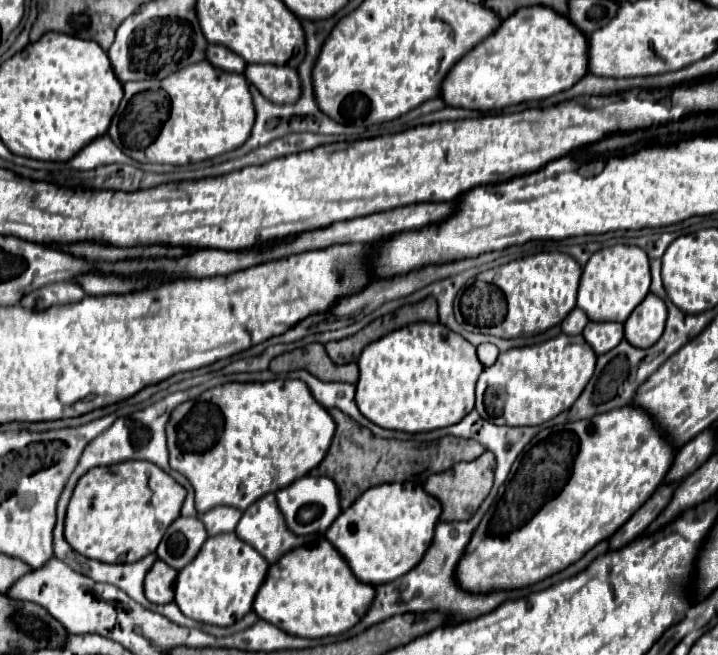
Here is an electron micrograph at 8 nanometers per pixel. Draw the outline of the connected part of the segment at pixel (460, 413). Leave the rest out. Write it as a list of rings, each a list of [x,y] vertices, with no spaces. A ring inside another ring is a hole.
[[[416,322],[386,334],[384,338],[368,344],[358,360],[360,378],[356,382],[358,410],[380,428],[402,432],[428,432],[460,422],[474,408],[474,386],[484,366],[476,356],[476,348],[460,334],[442,324]]]

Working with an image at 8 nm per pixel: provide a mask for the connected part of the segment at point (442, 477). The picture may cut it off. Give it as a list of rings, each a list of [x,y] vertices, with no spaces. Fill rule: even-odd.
[[[484,452],[482,456],[478,456],[472,462],[460,462],[456,466],[452,466],[450,470],[444,470],[440,474],[428,476],[428,480],[424,482],[424,490],[428,494],[432,494],[442,504],[440,522],[468,520],[478,510],[478,506],[484,502],[484,498],[488,496],[488,492],[492,488],[494,468],[496,468],[494,456],[490,452]]]

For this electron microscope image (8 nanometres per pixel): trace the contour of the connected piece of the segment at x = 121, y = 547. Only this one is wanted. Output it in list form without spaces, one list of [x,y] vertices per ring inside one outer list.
[[[146,460],[92,468],[74,486],[66,508],[64,538],[86,558],[108,564],[136,562],[156,550],[166,528],[180,516],[184,494],[186,490],[172,476]]]

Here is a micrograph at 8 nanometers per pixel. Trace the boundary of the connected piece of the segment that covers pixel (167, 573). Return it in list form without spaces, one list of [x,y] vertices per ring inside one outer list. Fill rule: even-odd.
[[[156,560],[152,570],[148,570],[144,578],[144,594],[152,604],[168,604],[172,602],[172,590],[176,580],[176,570],[172,566],[164,566],[164,562]]]

